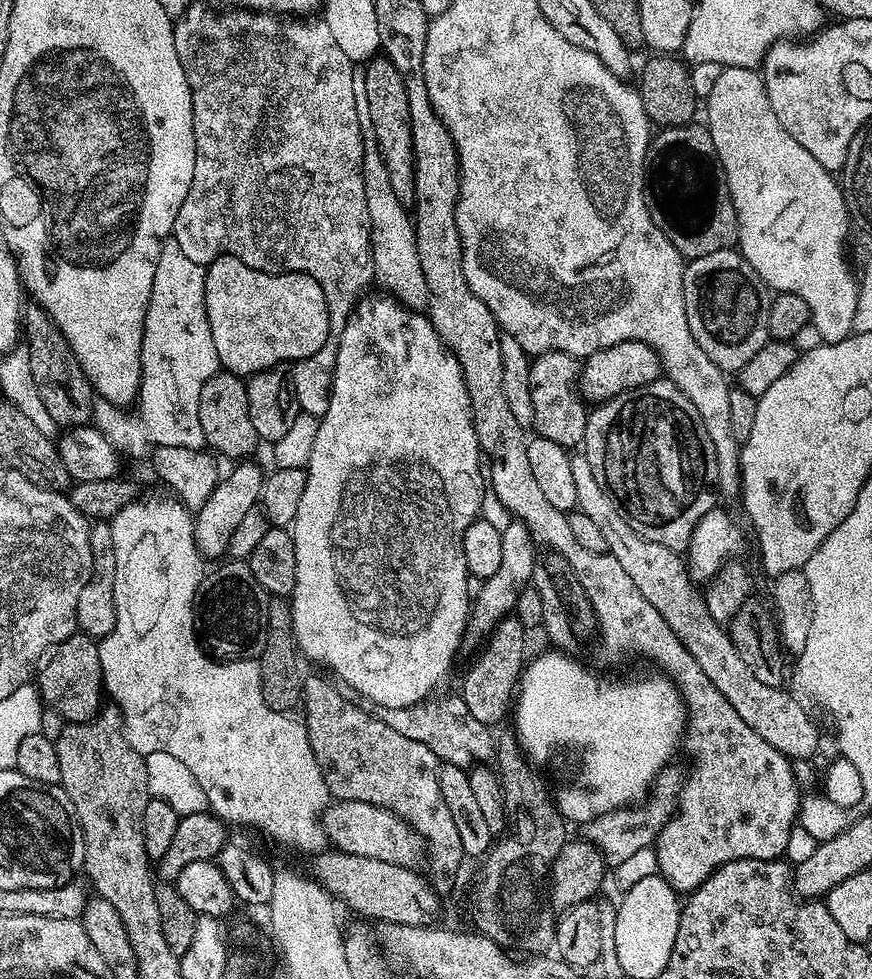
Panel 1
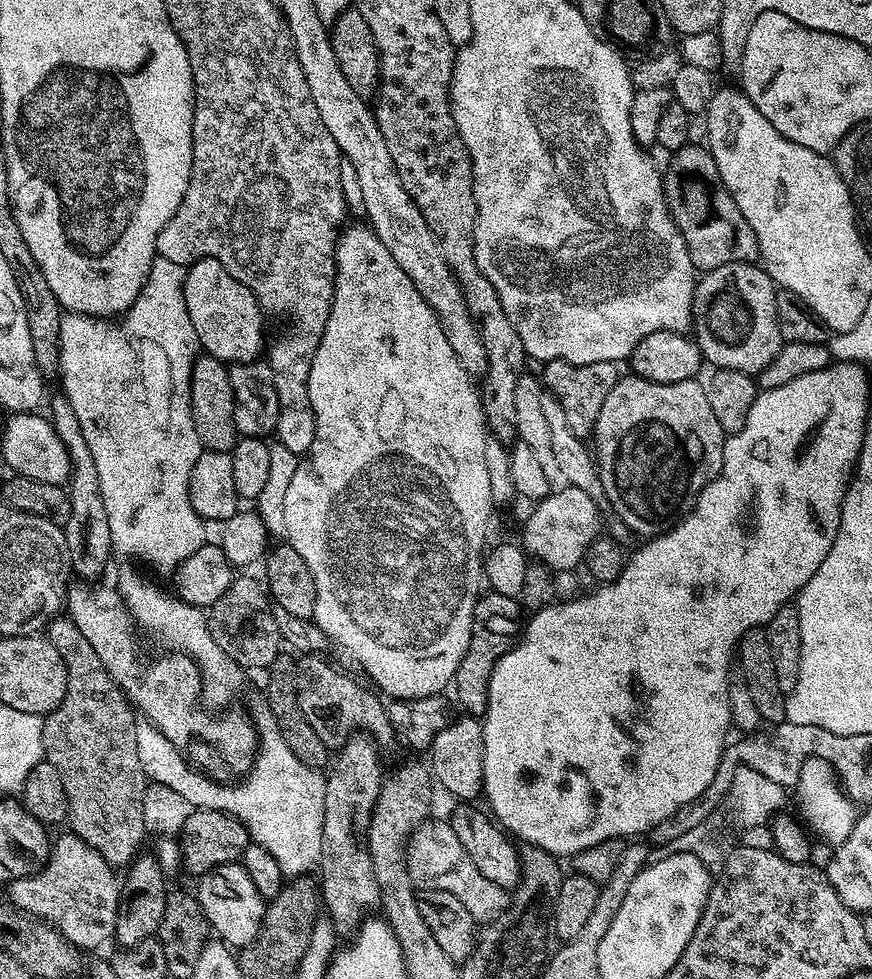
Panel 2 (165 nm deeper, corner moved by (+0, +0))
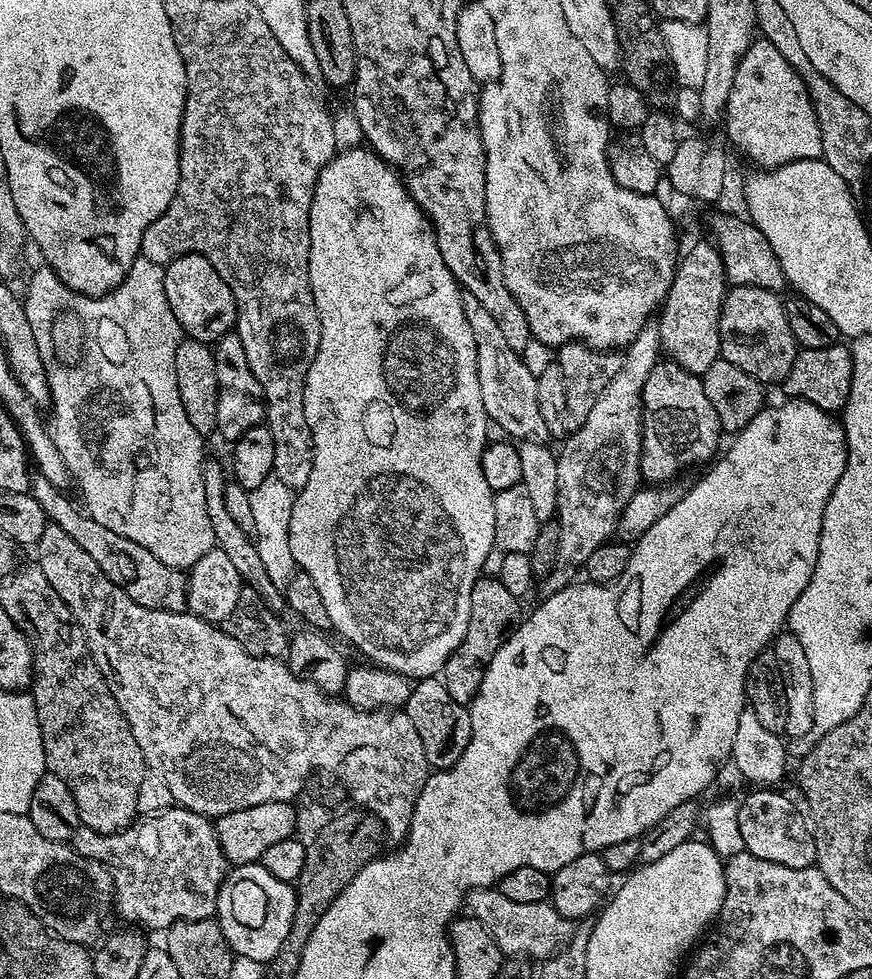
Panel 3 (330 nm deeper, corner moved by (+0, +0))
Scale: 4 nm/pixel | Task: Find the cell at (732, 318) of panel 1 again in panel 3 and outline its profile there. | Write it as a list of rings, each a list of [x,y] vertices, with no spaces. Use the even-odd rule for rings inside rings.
[[[738,284],[729,287],[720,307],[720,354],[726,362],[734,362],[738,370],[746,370],[765,386],[779,385],[790,374],[798,345],[786,322],[784,300],[758,286]]]

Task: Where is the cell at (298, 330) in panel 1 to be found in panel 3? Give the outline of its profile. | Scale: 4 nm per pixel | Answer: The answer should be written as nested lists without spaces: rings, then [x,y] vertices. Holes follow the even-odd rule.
[[[191,252],[169,262],[164,269],[164,285],[170,310],[174,310],[174,318],[178,318],[180,331],[185,337],[212,346],[235,329],[234,294],[230,286],[226,286],[222,274],[214,270],[214,266],[205,256]]]

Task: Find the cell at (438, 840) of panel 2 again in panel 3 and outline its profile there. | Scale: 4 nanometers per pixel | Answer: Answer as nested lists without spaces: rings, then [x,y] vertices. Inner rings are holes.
[[[491,887],[469,892],[466,904],[471,915],[480,920],[486,930],[490,930],[494,942],[498,942],[498,946],[508,958],[531,958],[533,961],[543,962],[563,950],[574,935],[573,921],[558,914],[558,910],[550,902],[514,902],[506,898],[506,894]]]

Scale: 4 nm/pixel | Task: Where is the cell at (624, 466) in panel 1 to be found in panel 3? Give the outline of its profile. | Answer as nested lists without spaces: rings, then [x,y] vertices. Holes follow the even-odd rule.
[[[661,359],[654,370],[650,370],[650,378],[646,378],[640,402],[644,429],[640,447],[640,475],[649,485],[667,485],[677,479],[680,468],[688,468],[691,464],[707,465],[717,455],[722,429],[710,398],[706,398],[701,377],[670,359]]]

